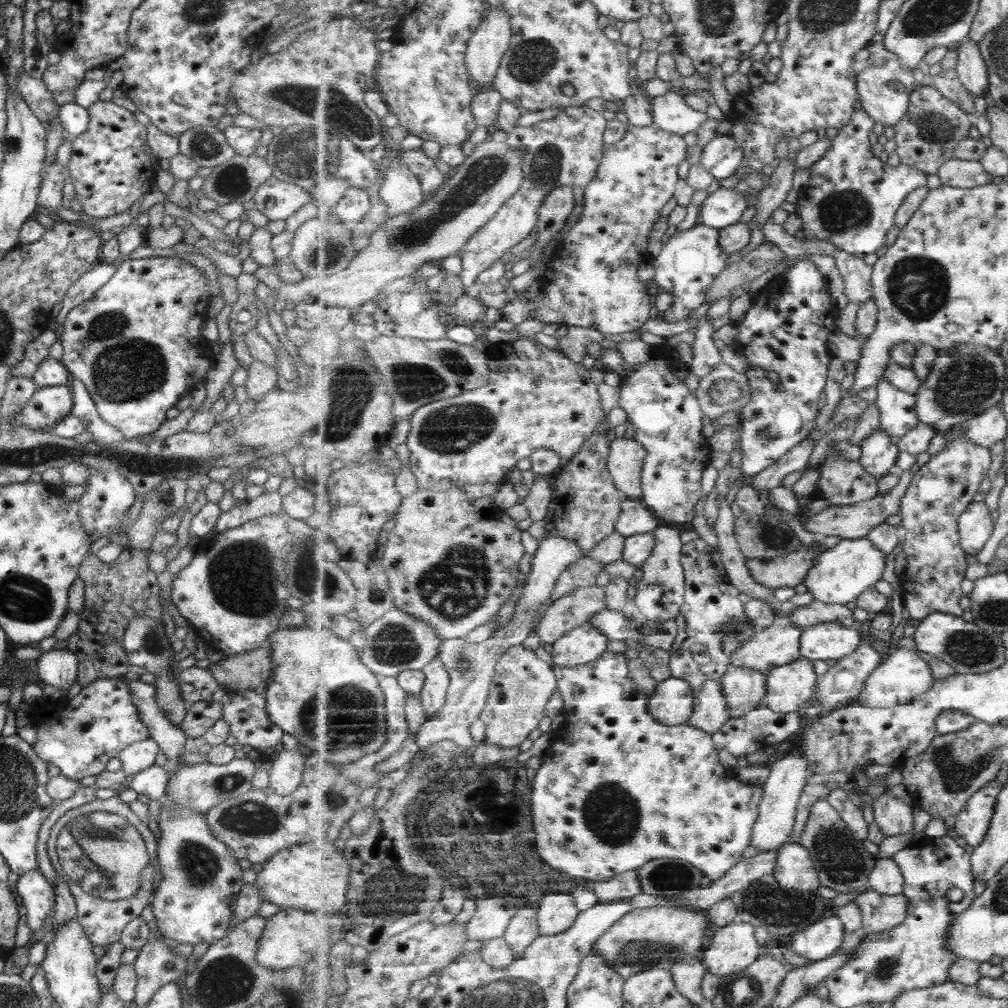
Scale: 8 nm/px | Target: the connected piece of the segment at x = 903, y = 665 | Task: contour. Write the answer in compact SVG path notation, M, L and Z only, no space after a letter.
M898 647L868 676L863 692L855 703L875 708L891 708L913 702L933 686L934 674L930 664L914 650Z

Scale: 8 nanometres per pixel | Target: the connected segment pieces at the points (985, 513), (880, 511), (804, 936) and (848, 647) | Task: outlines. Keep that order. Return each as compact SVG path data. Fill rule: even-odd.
M973 501L959 517L959 536L963 550L969 555L981 552L994 534L995 523L986 502Z
M908 470L898 473L898 475L900 477L898 484L887 493L879 494L873 500L858 502L854 505L829 505L813 517L804 517L802 520L803 527L816 537L837 536L841 539L851 540L867 538L871 530L874 530L877 525L883 524L889 516L899 515L901 512L902 498L906 495L911 482L914 481L915 474L910 474Z
M837 916L825 918L792 937L791 949L811 961L833 957L841 949L847 928Z
M826 622L802 632L802 656L811 660L836 661L853 654L863 641L863 634L839 623Z

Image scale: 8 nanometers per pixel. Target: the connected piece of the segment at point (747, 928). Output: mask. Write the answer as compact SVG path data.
M732 923L714 930L710 945L700 956L708 972L719 977L737 974L762 956L763 947L755 938L753 924Z

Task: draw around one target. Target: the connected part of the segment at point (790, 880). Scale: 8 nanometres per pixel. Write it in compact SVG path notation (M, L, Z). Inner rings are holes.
M791 840L778 848L778 865L774 876L785 889L809 893L822 886L818 868L811 858L810 850L800 842Z

